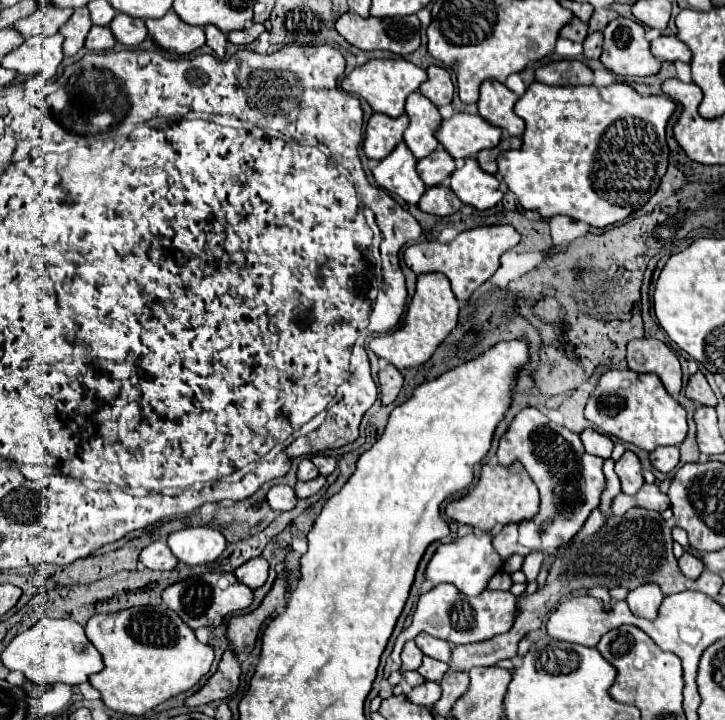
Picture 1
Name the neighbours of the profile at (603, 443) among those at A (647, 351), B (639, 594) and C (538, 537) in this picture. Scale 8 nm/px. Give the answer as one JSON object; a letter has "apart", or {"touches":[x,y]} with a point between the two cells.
{"A":"apart","B":"apart","C":{"touches":[587,451]}}

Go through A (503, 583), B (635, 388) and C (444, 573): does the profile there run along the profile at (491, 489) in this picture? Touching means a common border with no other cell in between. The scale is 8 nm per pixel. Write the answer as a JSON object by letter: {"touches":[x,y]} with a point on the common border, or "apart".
{"A":"apart","B":"apart","C":{"touches":[482,530]}}

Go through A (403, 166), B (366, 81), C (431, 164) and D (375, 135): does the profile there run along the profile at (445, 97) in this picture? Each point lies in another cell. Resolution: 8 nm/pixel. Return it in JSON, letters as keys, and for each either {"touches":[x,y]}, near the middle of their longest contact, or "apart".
{"A":"apart","B":{"touches":[425,81]},"C":"apart","D":"apart"}

